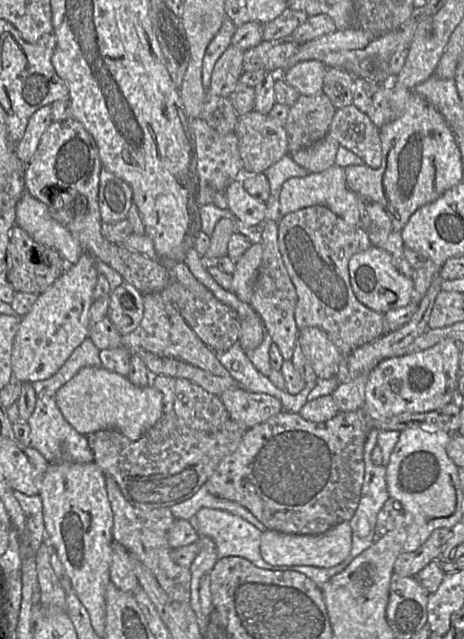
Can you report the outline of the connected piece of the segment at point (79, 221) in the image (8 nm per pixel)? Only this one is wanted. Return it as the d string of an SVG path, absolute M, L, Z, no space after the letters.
M70 118L63 121L52 121L44 131L33 157L29 163L26 164L24 175L25 190L37 200L38 197L42 198L44 194L53 194L52 187L54 187L54 185L67 191L68 194L64 194L63 197L58 197L58 201L51 203L59 203L60 206L63 204L64 206L68 206L69 210L71 210L71 202L74 203L74 218L70 219L66 228L79 243L84 253L89 253L96 260L103 261L109 265L122 276L124 282L130 283L142 294L161 292L171 281L171 274L161 261L152 260L139 252L129 251L124 247L111 243L102 234L102 220L98 201L99 178L102 168L103 165L97 145L91 134L78 120Z

